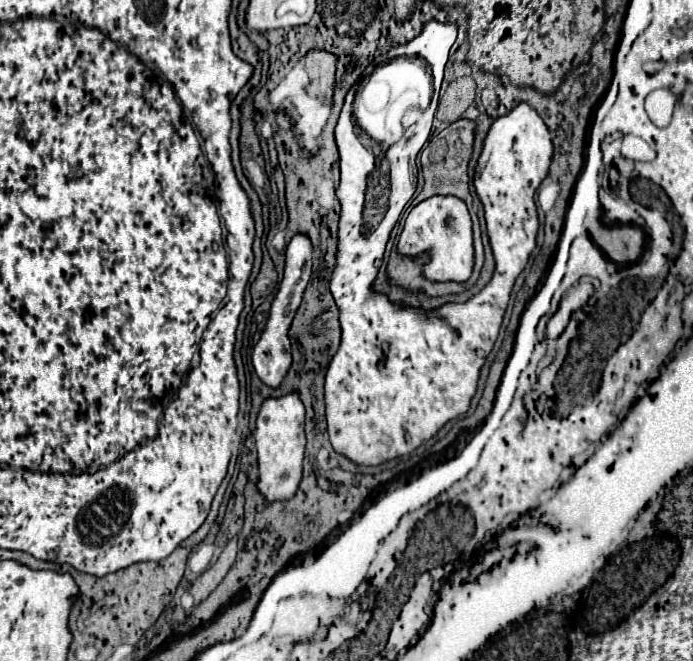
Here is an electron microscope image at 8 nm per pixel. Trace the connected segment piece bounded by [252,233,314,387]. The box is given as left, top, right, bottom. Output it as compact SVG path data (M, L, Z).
M296 233L290 243L286 245L286 269L284 269L284 279L278 287L278 293L272 301L272 309L270 309L270 317L268 317L268 323L266 323L266 329L260 337L260 341L256 343L254 347L254 353L252 353L252 363L254 363L254 369L258 373L258 377L268 385L268 387L278 387L286 375L286 371L290 369L290 363L292 363L292 353L290 353L290 337L288 337L288 331L290 331L290 325L292 325L292 319L302 303L302 295L304 295L304 289L310 281L310 273L312 273L312 241L308 239L308 235L304 233Z

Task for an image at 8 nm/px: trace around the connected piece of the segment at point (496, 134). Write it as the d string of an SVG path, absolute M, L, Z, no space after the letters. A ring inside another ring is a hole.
M432 19L422 25L420 35L412 41L396 45L388 53L374 59L378 62L368 65L361 75L363 77L348 91L334 129L340 153L340 185L336 195L342 205L342 213L330 293L340 309L342 343L326 373L326 421L334 451L346 455L358 465L380 465L388 459L408 455L436 435L446 421L468 411L470 399L476 393L480 367L496 343L514 281L524 271L528 257L536 247L538 213L534 193L548 175L554 147L548 127L540 115L528 103L518 103L508 115L494 119L490 125L474 175L474 189L484 205L488 239L496 261L490 283L486 283L482 291L466 303L446 303L432 311L400 307L390 303L386 293L372 289L378 275L376 261L382 261L390 233L418 185L416 157L432 131L432 119L438 105L436 97L456 35L458 27L454 23L440 23ZM402 55L424 57L428 61L428 67L432 69L432 103L428 103L428 109L424 111L416 105L406 109L402 115L404 135L392 143L386 139L378 143L356 123L354 97L364 79L372 75L378 65ZM363 132L371 139L369 149L362 145ZM380 145L392 145L384 153L390 161L390 205L384 209L384 233L362 233L368 179L376 171L372 151L380 153Z

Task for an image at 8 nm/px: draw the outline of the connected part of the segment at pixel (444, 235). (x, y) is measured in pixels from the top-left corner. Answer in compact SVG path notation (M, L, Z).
M430 197L416 205L406 217L404 231L398 241L398 249L404 255L416 255L420 251L430 251L432 261L424 265L424 275L430 281L458 281L464 283L474 265L474 247L472 247L472 221L466 205L456 197Z

